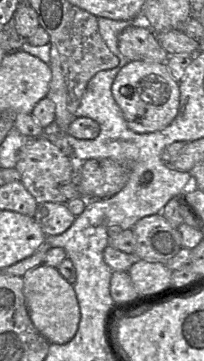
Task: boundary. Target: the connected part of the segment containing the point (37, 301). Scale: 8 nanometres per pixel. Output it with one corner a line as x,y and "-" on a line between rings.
46,265
28,270
22,278
25,303
35,328
50,344
69,342
75,336
80,321
80,309
73,285
60,275
57,268

